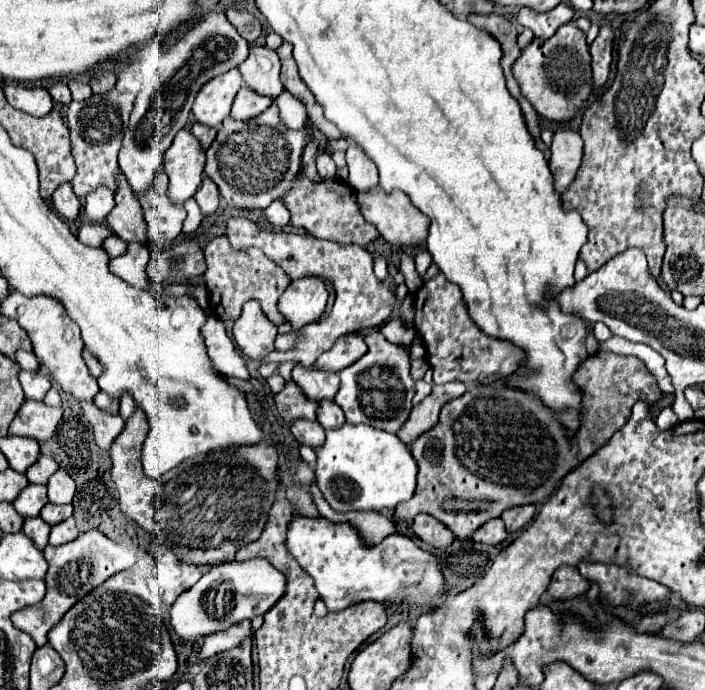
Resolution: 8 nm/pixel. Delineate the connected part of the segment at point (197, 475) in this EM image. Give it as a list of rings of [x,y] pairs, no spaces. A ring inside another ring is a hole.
[[[136,408],[126,420],[124,432],[112,442],[112,480],[120,492],[120,506],[126,516],[156,534],[166,548],[188,564],[216,566],[232,562],[240,546],[260,538],[280,488],[278,450],[270,438],[254,446],[222,448],[188,458],[160,480],[152,480],[140,462],[146,436],[148,416],[144,416],[142,408]]]

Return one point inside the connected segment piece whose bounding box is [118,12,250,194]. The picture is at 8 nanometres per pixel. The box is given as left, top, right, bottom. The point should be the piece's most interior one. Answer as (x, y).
(212, 46)

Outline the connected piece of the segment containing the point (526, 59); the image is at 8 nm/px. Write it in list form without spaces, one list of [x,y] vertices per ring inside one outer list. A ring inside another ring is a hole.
[[[568,22],[560,26],[548,40],[534,38],[514,62],[512,72],[520,84],[522,96],[528,98],[540,118],[552,122],[568,122],[592,92],[592,70],[586,34],[574,22]]]

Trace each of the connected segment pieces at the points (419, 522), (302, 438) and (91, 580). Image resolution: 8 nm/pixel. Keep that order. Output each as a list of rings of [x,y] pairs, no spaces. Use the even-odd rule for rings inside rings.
[[[418,514],[414,518],[412,528],[414,528],[414,534],[422,542],[426,542],[426,544],[430,544],[434,548],[446,548],[456,540],[456,536],[442,522],[438,522],[436,518],[432,518],[428,514]]]
[[[296,420],[292,422],[290,430],[300,444],[308,444],[312,448],[318,448],[324,444],[324,428],[320,428],[316,420]]]
[[[98,530],[82,532],[76,540],[62,544],[62,546],[46,546],[44,556],[46,556],[46,562],[50,564],[50,570],[44,578],[46,580],[46,596],[36,606],[22,608],[20,612],[12,614],[12,624],[18,630],[28,632],[32,636],[32,640],[36,642],[36,646],[48,644],[48,632],[62,620],[62,616],[80,598],[84,598],[88,592],[92,592],[96,586],[106,582],[116,572],[134,568],[138,564],[138,556],[132,548],[112,542]]]

